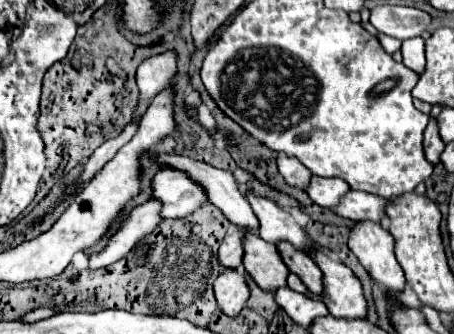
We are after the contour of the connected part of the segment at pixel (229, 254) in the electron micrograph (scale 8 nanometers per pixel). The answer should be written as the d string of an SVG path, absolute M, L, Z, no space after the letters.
M236 229L230 235L226 235L224 243L218 249L218 263L224 269L240 269L242 265L242 237L244 229Z

